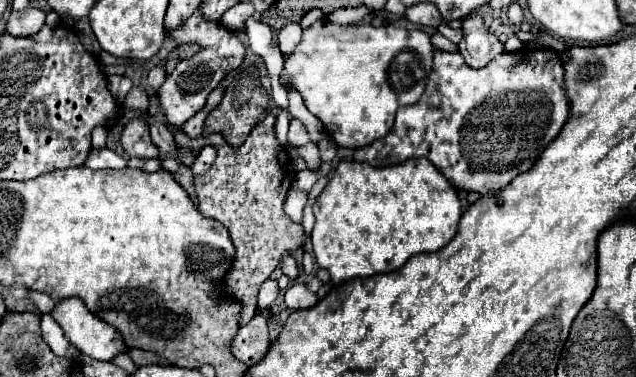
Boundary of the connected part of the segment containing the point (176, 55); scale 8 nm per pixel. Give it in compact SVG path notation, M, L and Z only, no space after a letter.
M180 45L180 47L176 47L176 49L170 53L170 57L166 59L166 67L164 67L164 69L166 69L168 73L172 73L178 61L182 61L182 59L190 59L198 49L200 49L198 45Z

